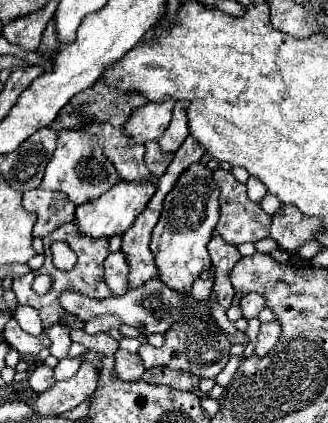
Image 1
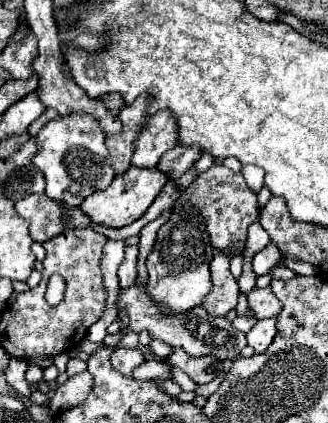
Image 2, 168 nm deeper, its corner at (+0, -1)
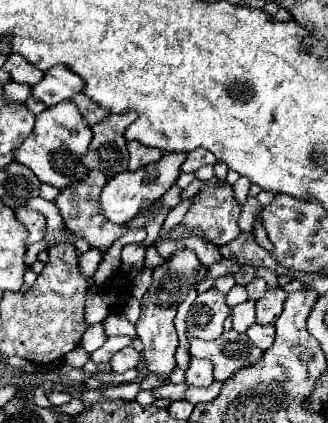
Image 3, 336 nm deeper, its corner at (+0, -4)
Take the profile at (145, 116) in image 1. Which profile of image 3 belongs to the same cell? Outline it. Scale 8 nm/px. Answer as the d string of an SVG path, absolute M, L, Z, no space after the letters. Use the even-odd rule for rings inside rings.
M110 114L110 118L92 126L94 138L90 142L88 154L82 158L84 166L90 170L100 170L106 178L114 178L116 174L128 168L128 148L124 130L136 120L138 114Z

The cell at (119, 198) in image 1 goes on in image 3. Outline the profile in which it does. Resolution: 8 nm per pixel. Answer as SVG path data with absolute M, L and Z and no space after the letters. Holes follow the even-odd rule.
M166 152L162 160L142 166L136 172L122 172L118 176L114 176L112 180L106 182L106 186L102 188L100 194L100 210L104 214L106 220L116 222L116 224L126 224L130 218L134 218L138 212L148 210L156 200L160 200L162 194L166 194L170 190L170 186L174 186L178 174L180 174L180 164L186 160L184 152Z

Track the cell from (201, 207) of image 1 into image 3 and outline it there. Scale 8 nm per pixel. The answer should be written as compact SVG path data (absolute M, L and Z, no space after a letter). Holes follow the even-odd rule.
M190 248L176 250L162 266L156 266L152 272L152 286L142 296L142 314L136 322L138 338L144 342L144 360L150 372L160 374L162 378L168 378L176 360L174 352L178 348L178 334L174 328L174 318L178 306L186 300L190 288L196 284L196 276L202 268L202 262Z

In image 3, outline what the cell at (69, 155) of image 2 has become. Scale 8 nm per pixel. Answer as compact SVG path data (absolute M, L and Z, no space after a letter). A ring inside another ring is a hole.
M64 100L52 108L46 108L36 118L34 130L24 140L24 144L16 150L14 160L28 166L38 176L40 182L64 190L88 176L88 168L82 166L82 154L86 154L90 146L90 138L92 138L90 124L82 118L74 102Z

